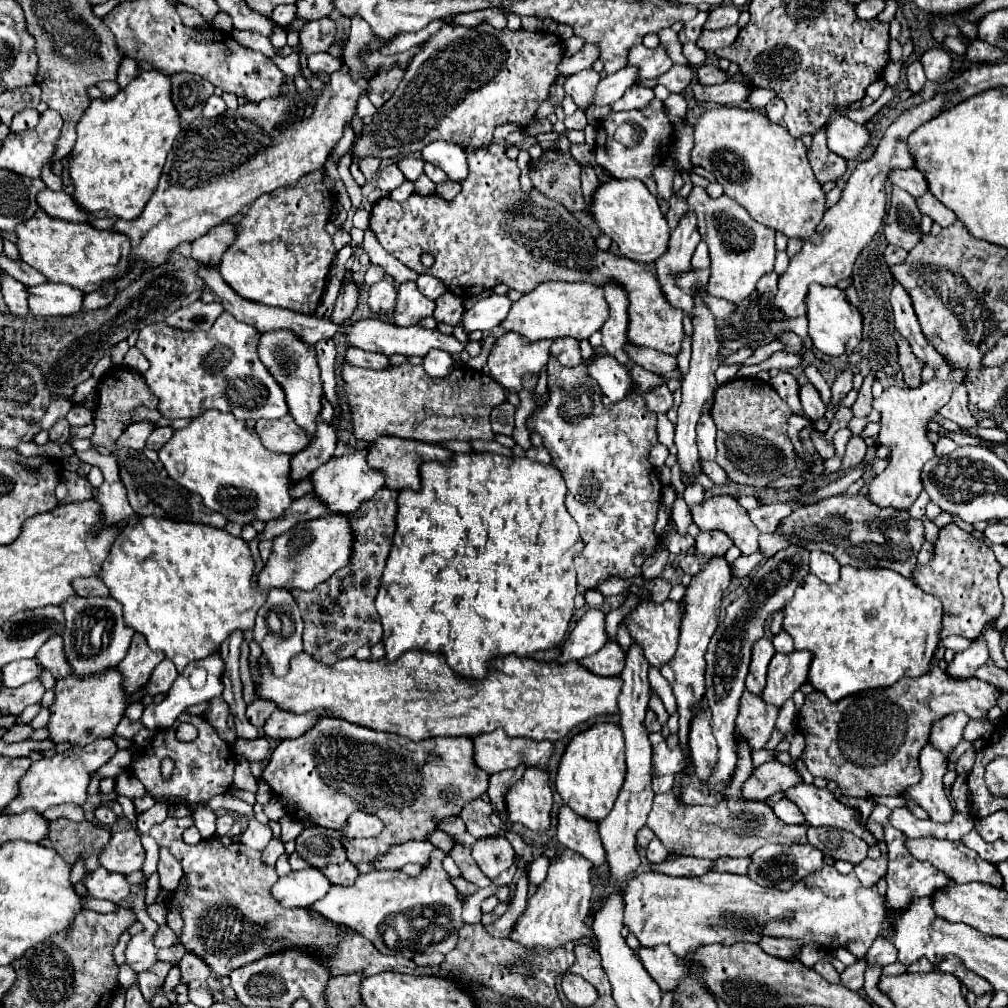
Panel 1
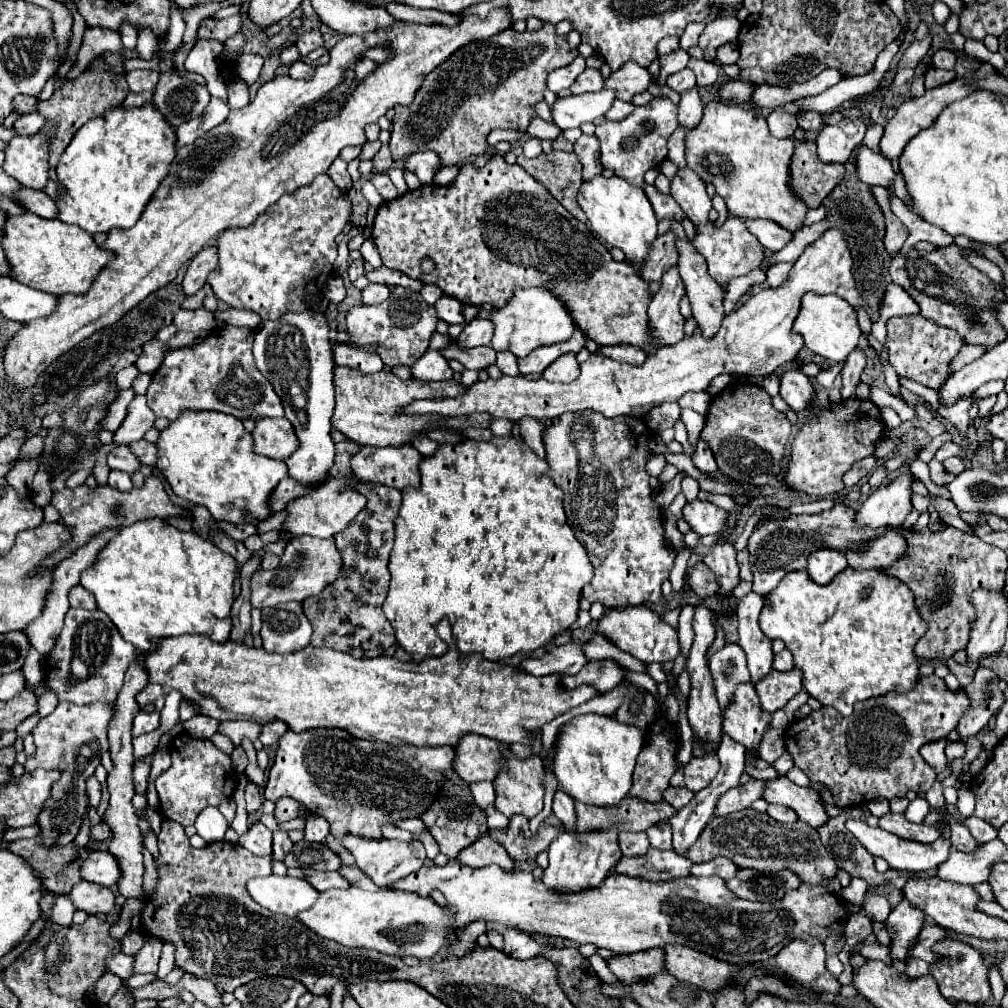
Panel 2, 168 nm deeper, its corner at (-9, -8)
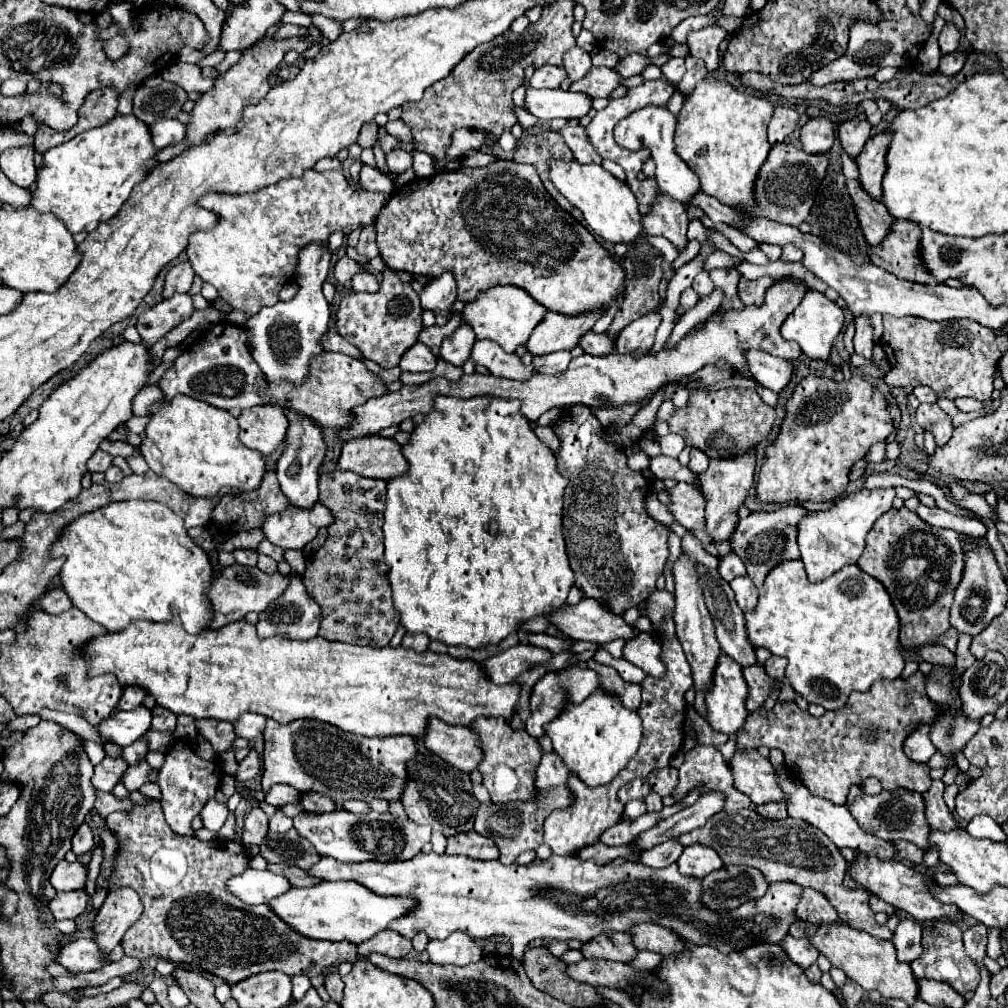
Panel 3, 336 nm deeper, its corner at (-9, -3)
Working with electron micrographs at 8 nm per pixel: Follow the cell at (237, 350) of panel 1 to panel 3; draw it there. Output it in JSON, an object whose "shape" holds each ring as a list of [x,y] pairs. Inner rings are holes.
{"shape":[[[233,323],[211,325],[191,349],[183,351],[173,361],[173,365],[165,371],[157,387],[163,391],[165,397],[151,405],[151,413],[157,413],[159,409],[163,409],[177,393],[205,401],[219,409],[233,409],[233,407],[247,409],[247,407],[271,403],[265,375],[251,357],[245,329]]]}

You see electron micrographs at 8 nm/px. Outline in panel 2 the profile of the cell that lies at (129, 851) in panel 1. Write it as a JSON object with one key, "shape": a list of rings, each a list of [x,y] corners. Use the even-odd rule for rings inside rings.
{"shape":[[[91,852],[81,866],[81,880],[115,890],[119,880],[119,864],[109,852]]]}

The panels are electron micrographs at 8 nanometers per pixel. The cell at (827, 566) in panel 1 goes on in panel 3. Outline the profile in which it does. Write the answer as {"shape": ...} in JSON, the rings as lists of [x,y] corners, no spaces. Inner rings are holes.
{"shape":[[[893,487],[861,489],[835,503],[829,511],[807,515],[805,521],[801,521],[799,525],[799,551],[809,581],[819,583],[837,573],[841,567],[857,563],[857,559],[865,549],[865,535],[869,533],[873,523],[893,507],[895,497],[897,495]]]}

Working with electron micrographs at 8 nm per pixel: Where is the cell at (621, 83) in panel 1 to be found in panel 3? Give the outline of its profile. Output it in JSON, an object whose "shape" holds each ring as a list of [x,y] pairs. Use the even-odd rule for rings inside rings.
{"shape":[[[529,89],[525,107],[543,121],[581,119],[593,107],[593,97],[565,89]]]}

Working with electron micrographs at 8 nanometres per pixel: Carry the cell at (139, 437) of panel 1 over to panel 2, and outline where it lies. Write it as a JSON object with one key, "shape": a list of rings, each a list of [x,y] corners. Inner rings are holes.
{"shape":[[[117,446],[117,448],[107,456],[107,466],[109,466],[109,470],[121,470],[121,472],[133,474],[141,464],[139,464],[139,460],[129,452],[127,446]]]}

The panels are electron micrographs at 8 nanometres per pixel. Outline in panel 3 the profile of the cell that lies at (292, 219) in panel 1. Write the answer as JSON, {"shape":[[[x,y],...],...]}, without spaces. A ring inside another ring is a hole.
{"shape":[[[307,169],[299,179],[281,179],[275,185],[269,185],[251,195],[207,195],[199,203],[217,211],[221,215],[221,221],[211,231],[199,231],[191,235],[191,241],[187,245],[187,257],[195,273],[205,283],[211,283],[219,291],[221,299],[225,299],[233,309],[239,309],[251,317],[259,313],[263,307],[275,305],[279,301],[279,291],[295,279],[299,251],[305,245],[327,245],[327,239],[333,231],[339,231],[349,225],[373,223],[385,201],[387,195],[383,193],[367,193],[353,189],[347,177],[339,171],[319,173],[313,169]]]}

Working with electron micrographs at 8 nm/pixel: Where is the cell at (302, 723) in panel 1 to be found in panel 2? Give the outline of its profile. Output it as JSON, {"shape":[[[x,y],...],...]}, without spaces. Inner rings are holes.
{"shape":[[[275,720],[275,722],[267,722],[263,728],[261,728],[261,736],[259,740],[263,742],[263,746],[271,746],[271,744],[277,744],[281,734],[285,734],[289,728],[287,724],[283,724],[281,720]]]}

